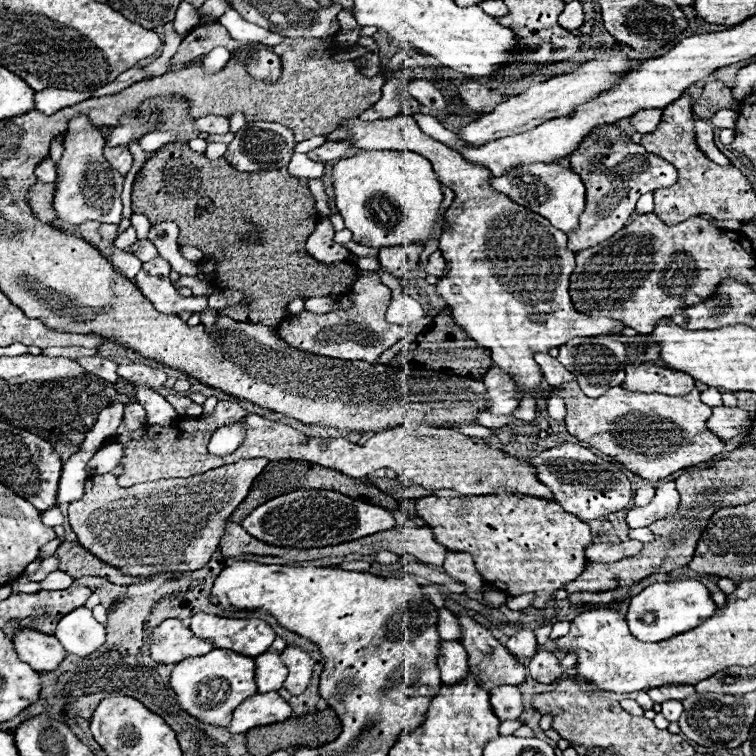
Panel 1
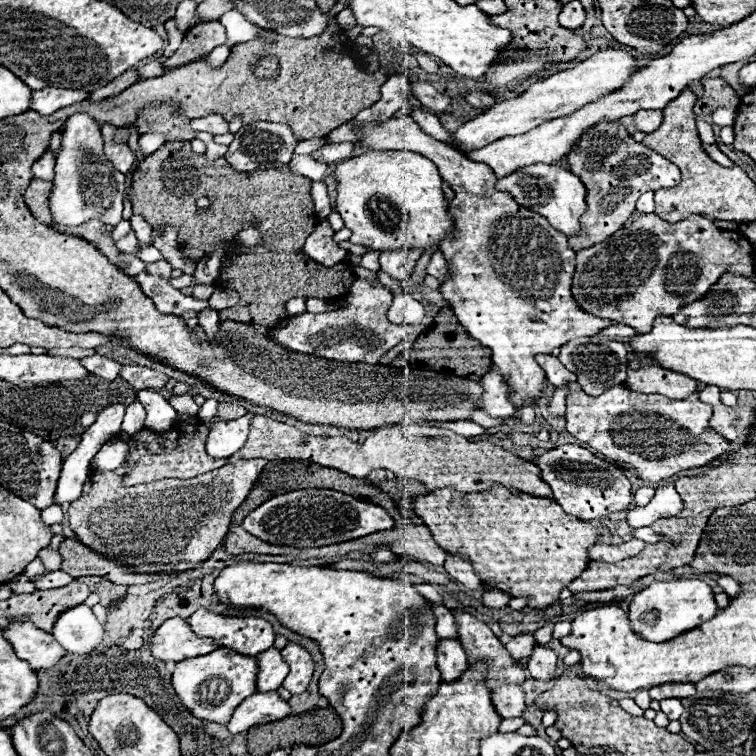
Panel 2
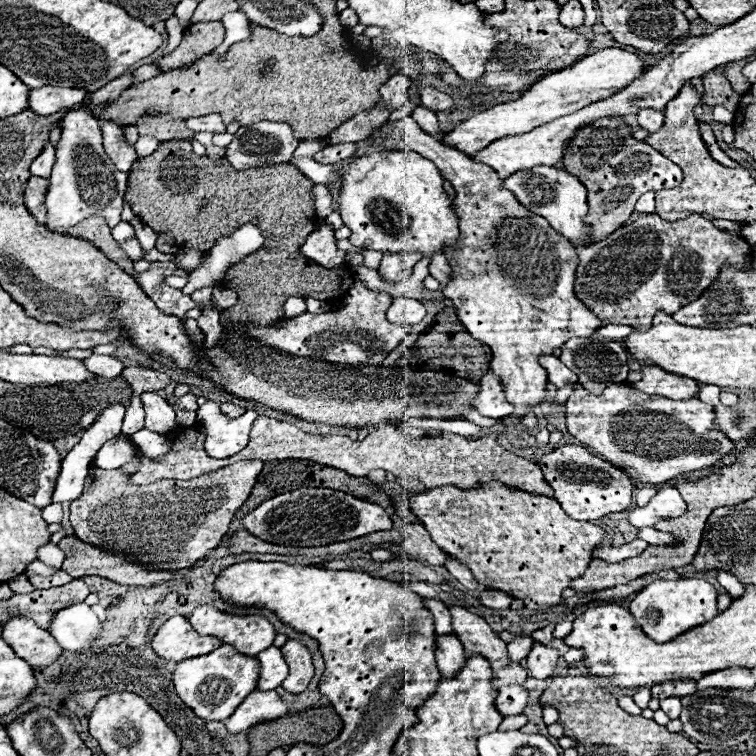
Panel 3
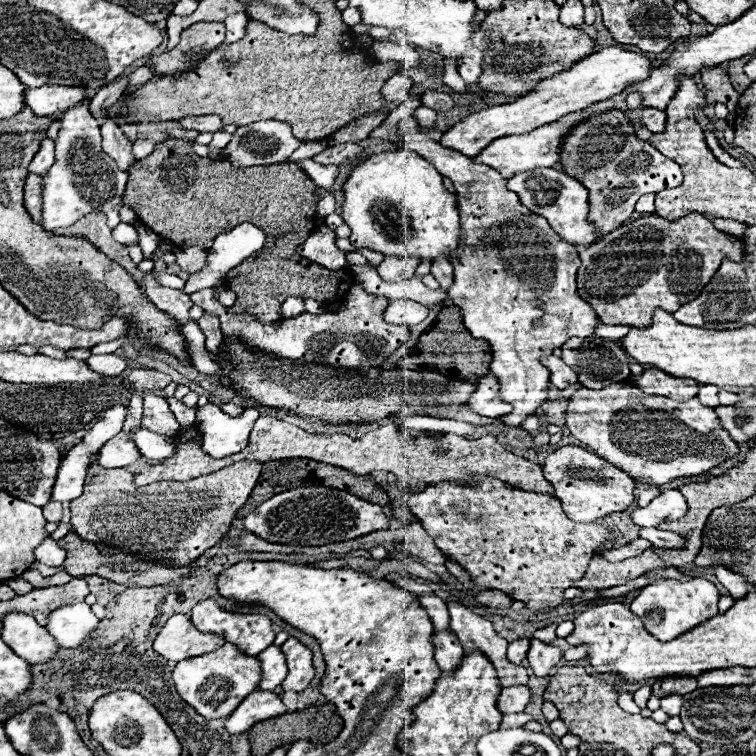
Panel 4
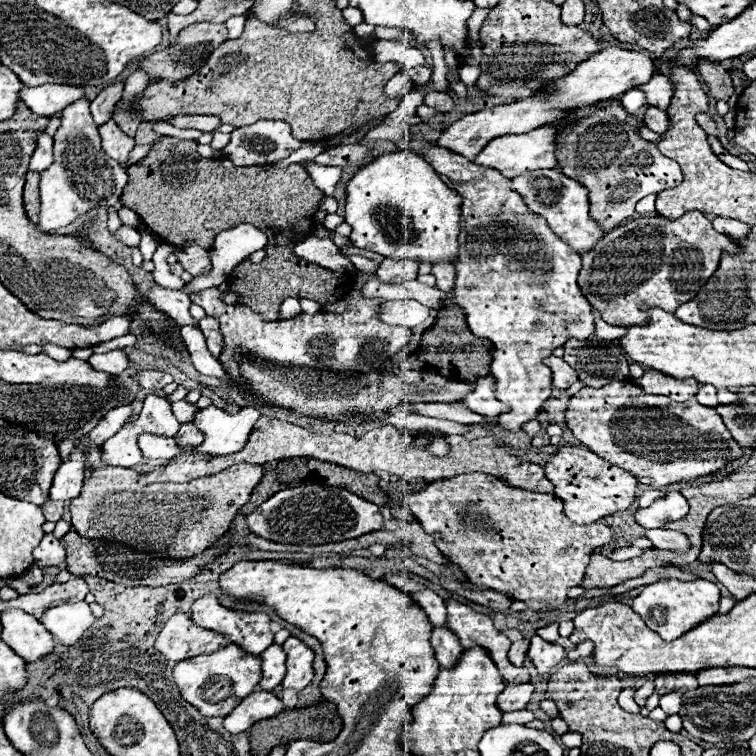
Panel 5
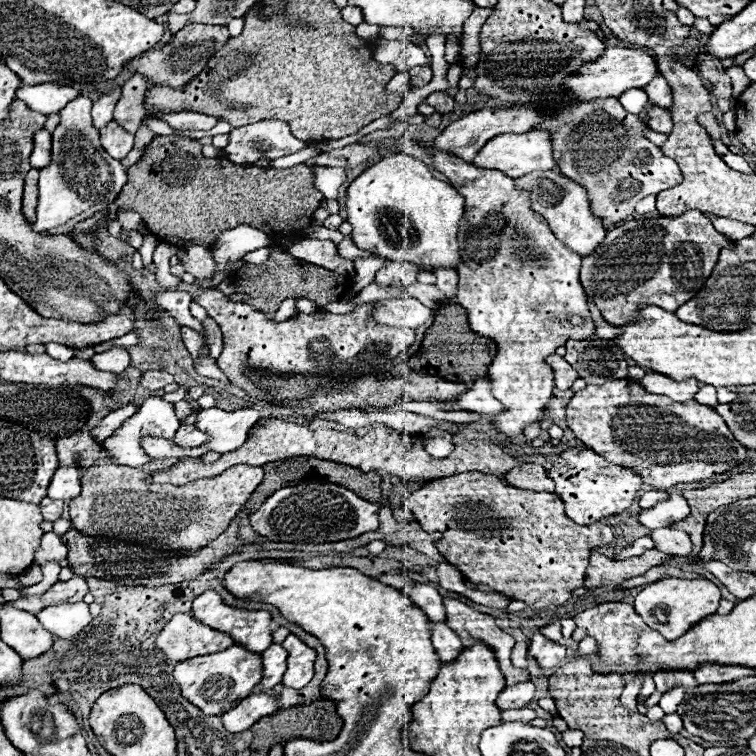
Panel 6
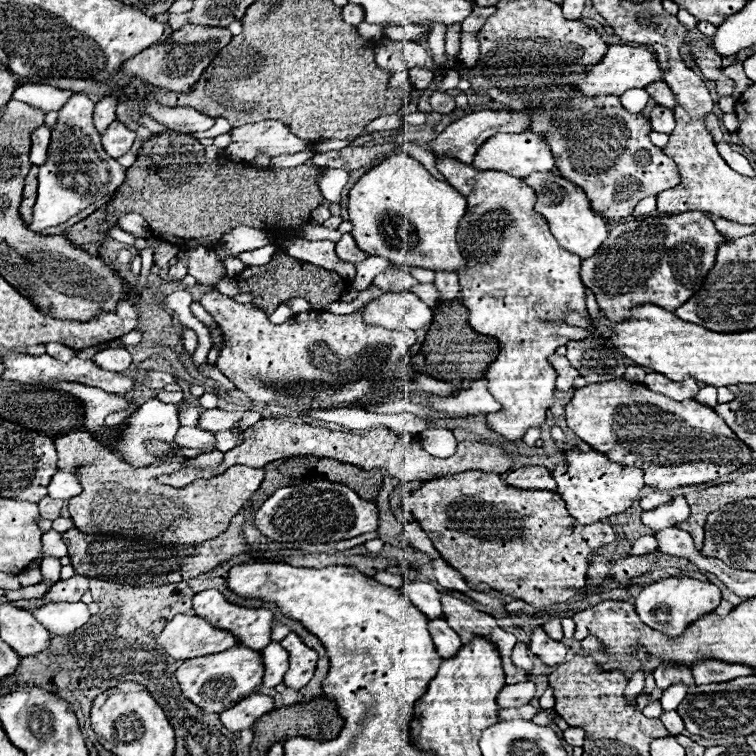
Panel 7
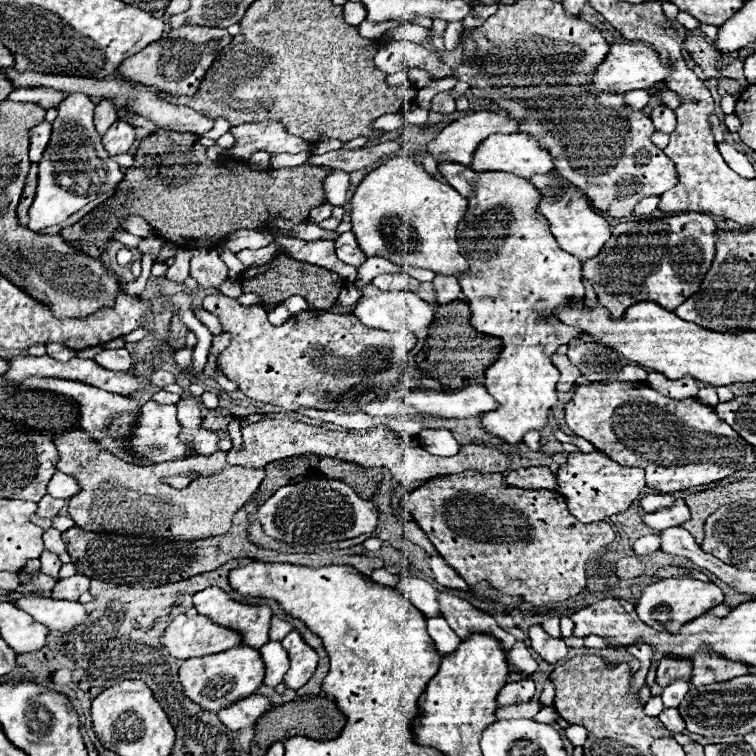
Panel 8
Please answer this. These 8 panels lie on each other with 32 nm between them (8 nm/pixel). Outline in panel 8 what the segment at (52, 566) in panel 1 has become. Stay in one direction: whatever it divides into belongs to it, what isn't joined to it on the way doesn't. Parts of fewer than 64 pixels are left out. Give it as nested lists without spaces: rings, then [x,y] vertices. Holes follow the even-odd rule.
[[[48,528],[46,532],[44,532],[44,546],[46,546],[46,550],[50,550],[50,552],[54,552],[54,554],[62,554],[64,550],[66,550],[66,544],[62,542],[62,538],[60,538],[60,530],[56,530],[56,528]]]

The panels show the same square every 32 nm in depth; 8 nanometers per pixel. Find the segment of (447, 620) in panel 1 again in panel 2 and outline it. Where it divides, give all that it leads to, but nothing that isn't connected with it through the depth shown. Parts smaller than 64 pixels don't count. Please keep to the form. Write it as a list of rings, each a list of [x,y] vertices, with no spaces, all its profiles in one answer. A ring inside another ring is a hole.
[[[430,602],[430,608],[432,608],[434,616],[436,616],[436,634],[440,638],[458,638],[452,612],[446,606],[434,604],[434,602]]]

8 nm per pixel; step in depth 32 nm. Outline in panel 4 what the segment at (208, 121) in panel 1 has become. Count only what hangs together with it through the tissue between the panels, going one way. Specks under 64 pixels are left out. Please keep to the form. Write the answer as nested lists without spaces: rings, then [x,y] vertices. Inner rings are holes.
[[[210,114],[210,116],[186,116],[186,118],[178,118],[176,122],[182,128],[198,130],[198,132],[218,132],[218,130],[222,130],[220,116],[216,116],[216,114]]]

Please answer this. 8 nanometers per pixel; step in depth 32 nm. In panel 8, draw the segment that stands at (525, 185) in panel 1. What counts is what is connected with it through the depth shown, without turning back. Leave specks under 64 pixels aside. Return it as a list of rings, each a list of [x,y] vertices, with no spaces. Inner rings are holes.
[[[554,172],[548,174],[536,174],[530,178],[530,182],[540,190],[542,194],[542,202],[538,206],[538,212],[542,212],[548,222],[550,222],[550,230],[554,234],[554,238],[558,240],[560,248],[570,252],[572,256],[578,256],[578,260],[584,264],[586,260],[598,256],[598,252],[602,250],[604,242],[610,238],[610,224],[604,216],[600,216],[598,212],[594,212],[594,208],[584,200],[582,194],[574,192],[572,186],[560,178]]]

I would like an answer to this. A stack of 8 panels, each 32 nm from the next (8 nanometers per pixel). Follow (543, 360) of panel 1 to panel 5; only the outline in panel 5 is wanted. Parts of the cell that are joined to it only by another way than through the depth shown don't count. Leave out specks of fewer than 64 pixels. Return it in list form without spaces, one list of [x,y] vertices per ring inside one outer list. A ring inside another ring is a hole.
[[[548,356],[548,358],[544,360],[544,364],[550,366],[552,378],[554,378],[554,386],[560,388],[560,390],[570,388],[570,384],[574,384],[574,382],[578,380],[576,370],[572,370],[572,368],[570,368],[562,358],[558,358],[558,356]]]

